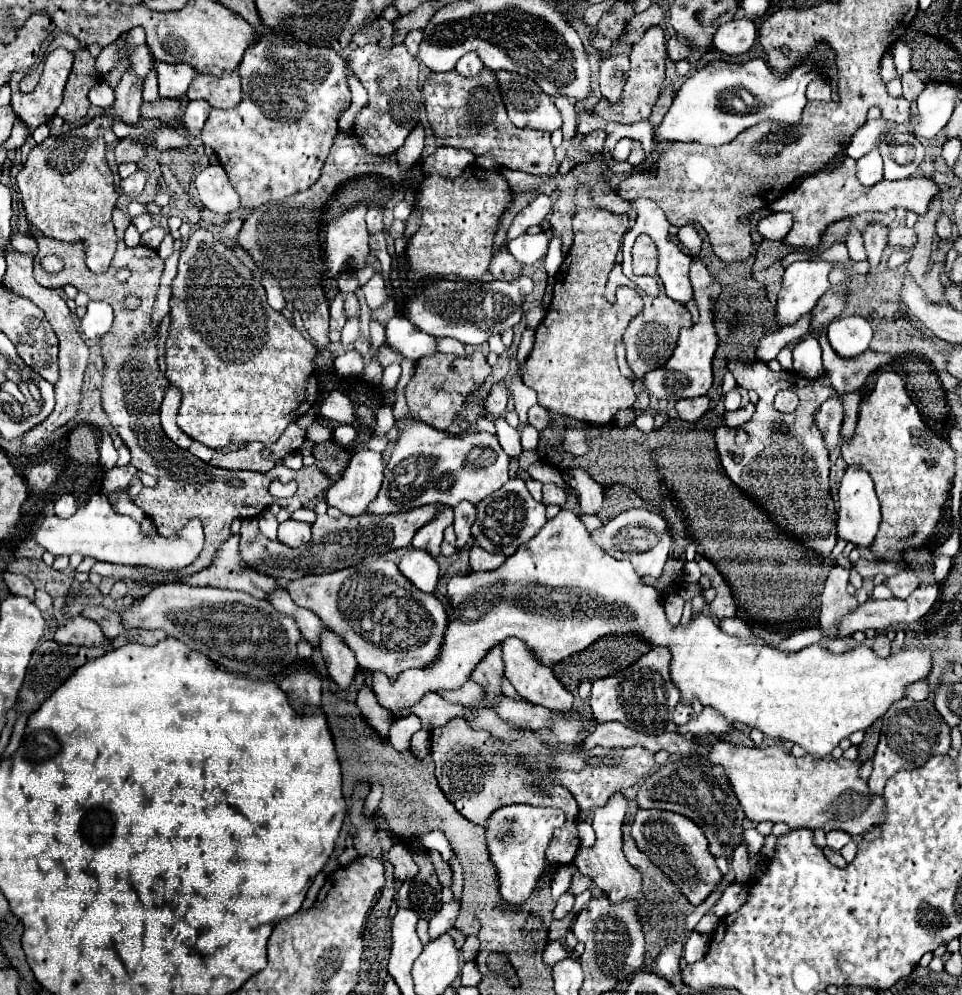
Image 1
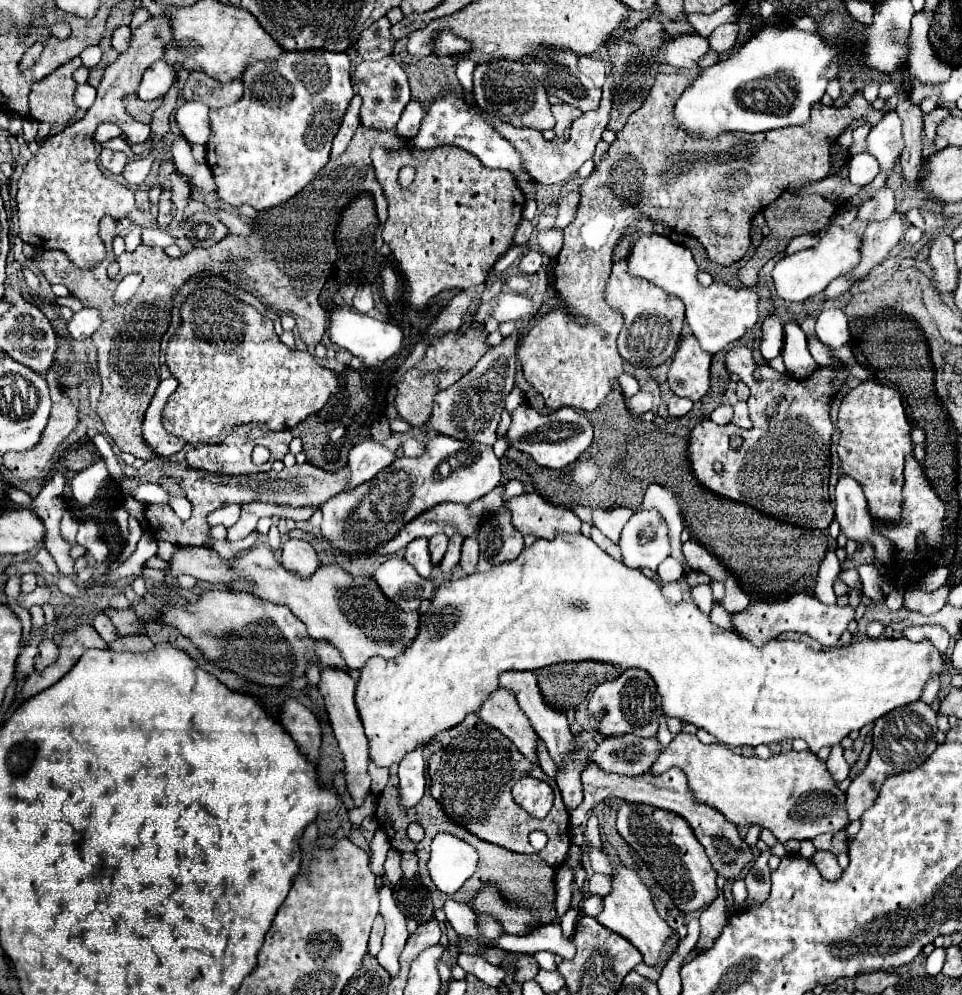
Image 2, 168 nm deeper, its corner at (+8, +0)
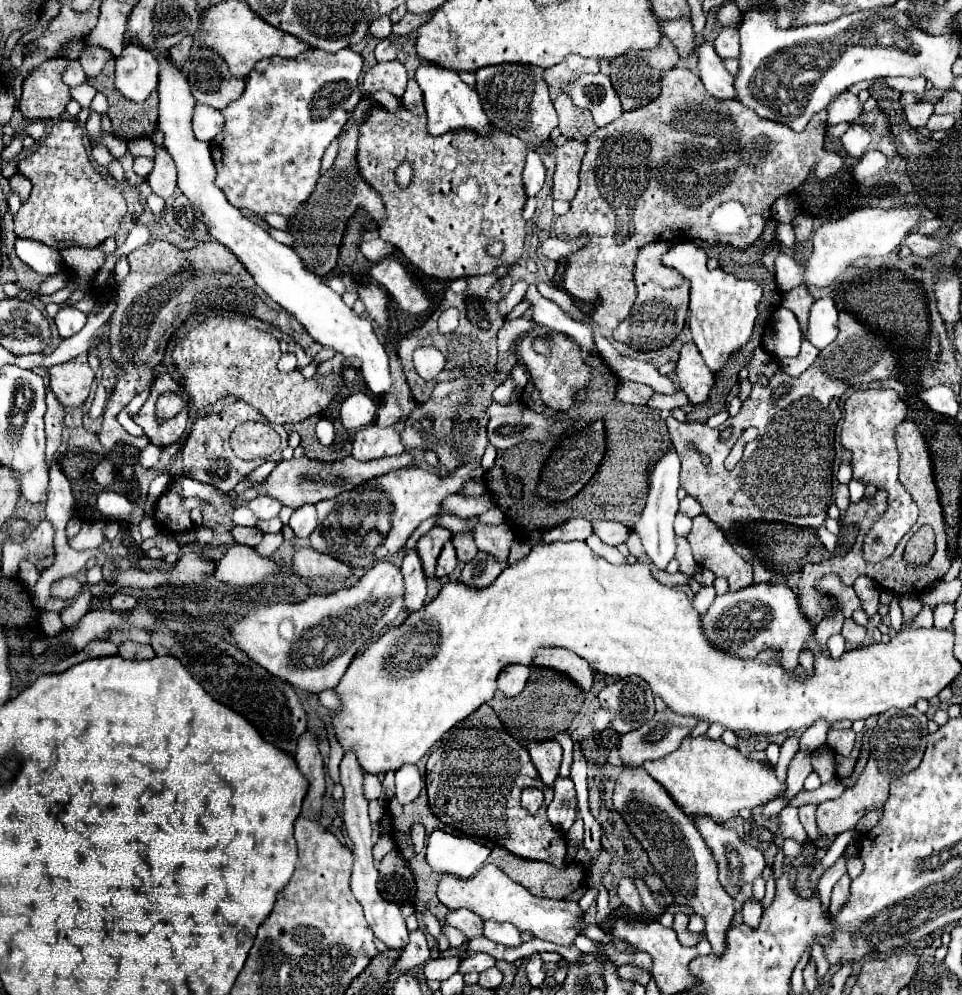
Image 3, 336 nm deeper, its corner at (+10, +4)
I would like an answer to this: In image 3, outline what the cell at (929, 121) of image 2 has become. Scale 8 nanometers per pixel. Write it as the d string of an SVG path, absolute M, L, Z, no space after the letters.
M920 101L920 103L912 103L912 105L904 107L906 121L914 129L926 127L926 121L932 115L932 111L934 111L934 101Z

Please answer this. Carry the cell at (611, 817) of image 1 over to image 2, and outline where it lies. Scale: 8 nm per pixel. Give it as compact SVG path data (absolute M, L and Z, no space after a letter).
M604 847L602 851L608 855L608 859L610 859L610 863L616 867L616 871L610 875L610 877L612 877L612 891L604 897L604 909L602 909L602 913L596 915L596 919L598 919L604 927L608 927L608 929L612 929L614 933L626 937L626 939L642 953L644 963L656 965L656 961L660 959L660 949L662 949L662 945L666 943L666 939L668 939L674 931L672 931L672 929L668 927L668 923L666 923L664 919L660 919L660 915L656 913L654 903L652 903L652 897L650 897L650 891L648 891L646 885L640 881L638 873L632 871L632 869L628 869L628 867L624 867L622 861L620 861L620 857L608 853L606 847Z

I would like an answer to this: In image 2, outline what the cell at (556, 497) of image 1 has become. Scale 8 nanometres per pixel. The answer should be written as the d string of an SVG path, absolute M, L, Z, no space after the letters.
M538 491L512 497L508 505L512 511L514 527L524 535L532 533L536 537L552 539L554 533L558 531L566 531L566 533L580 531L582 521L572 509L554 507L554 503L546 503L546 499L540 499Z

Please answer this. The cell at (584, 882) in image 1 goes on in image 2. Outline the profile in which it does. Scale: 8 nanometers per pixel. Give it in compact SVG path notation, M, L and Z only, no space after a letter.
M588 873L588 887L592 895L600 895L604 897L606 893L610 893L610 877L602 875L602 873Z

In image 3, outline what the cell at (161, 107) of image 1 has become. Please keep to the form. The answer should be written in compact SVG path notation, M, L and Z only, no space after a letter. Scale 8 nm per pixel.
M108 67L94 79L88 81L108 99L108 117L112 121L112 135L124 141L150 137L156 129L158 119L158 95L150 93L150 97L142 103L134 103L120 95L112 83L112 71Z

